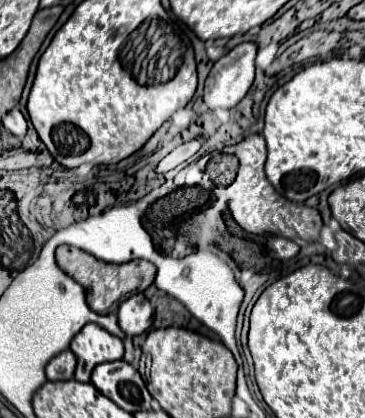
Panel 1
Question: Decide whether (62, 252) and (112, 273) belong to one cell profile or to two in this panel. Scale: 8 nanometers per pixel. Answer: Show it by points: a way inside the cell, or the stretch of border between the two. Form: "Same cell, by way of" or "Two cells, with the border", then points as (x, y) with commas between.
Same cell, by way of (92, 266)

